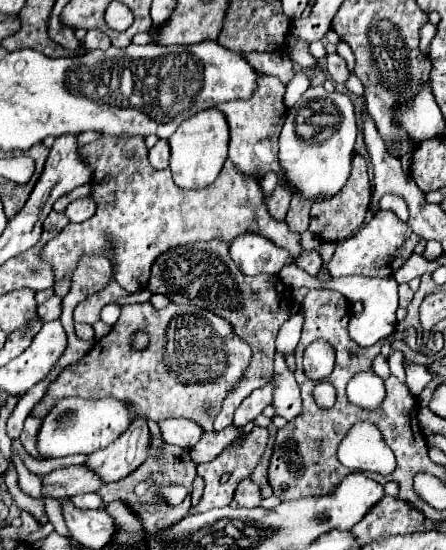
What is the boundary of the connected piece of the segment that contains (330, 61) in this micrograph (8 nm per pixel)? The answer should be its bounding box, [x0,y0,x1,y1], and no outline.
[327,54,349,84]

